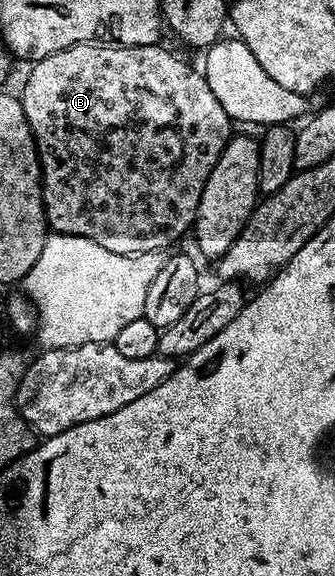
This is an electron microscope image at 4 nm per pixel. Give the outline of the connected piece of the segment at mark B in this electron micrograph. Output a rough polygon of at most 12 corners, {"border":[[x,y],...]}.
{"border":[[161,43],[68,46],[20,99],[50,232],[169,249],[232,135]]}

